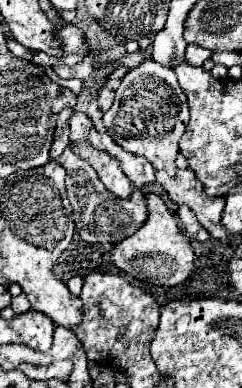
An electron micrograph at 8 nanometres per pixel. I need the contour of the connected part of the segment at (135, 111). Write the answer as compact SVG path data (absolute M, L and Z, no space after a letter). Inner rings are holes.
M149 59L149 65L131 69L119 89L115 91L115 103L103 115L103 121L109 121L107 131L115 131L115 141L131 153L143 155L155 169L165 169L169 175L175 175L175 157L179 153L179 139L187 127L189 107L183 89L177 83L173 69L163 67Z

